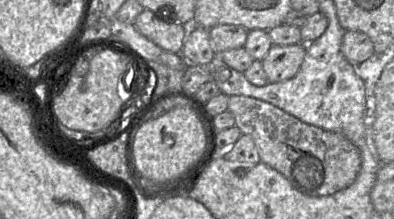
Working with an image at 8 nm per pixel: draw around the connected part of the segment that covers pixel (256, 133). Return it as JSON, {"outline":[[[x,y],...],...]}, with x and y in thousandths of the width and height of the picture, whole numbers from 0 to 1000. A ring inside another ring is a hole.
{"outline":[[[617,434],[581,438],[579,507],[591,521],[596,575],[614,612],[632,616],[642,635],[660,735],[711,785],[772,890],[789,900],[843,890],[888,849],[914,781],[919,731],[911,680],[863,607],[779,566],[688,470]]]}

